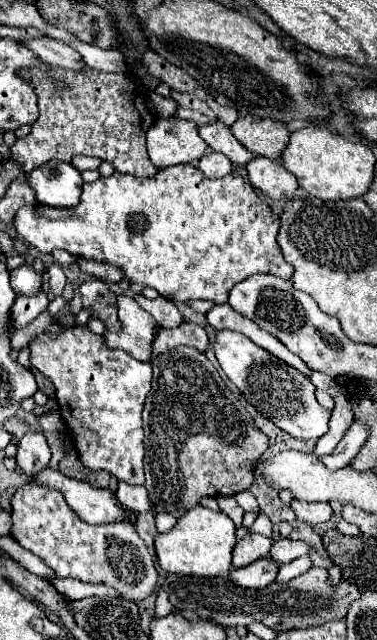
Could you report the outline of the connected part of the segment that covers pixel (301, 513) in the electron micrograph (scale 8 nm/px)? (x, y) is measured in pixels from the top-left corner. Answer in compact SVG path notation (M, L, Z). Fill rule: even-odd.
M292 499L290 509L296 513L298 519L306 523L324 523L332 517L332 507L328 503L308 503L308 501Z

